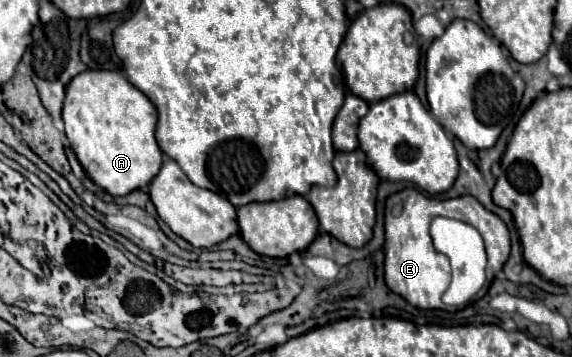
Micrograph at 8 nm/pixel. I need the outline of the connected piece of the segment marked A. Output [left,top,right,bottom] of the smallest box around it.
[65,71,163,195]

